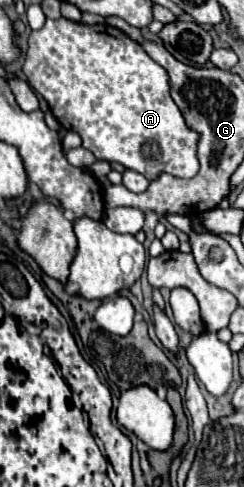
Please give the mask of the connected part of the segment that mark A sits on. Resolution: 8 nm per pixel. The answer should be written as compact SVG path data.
M64 17L46 19L40 31L32 31L28 39L26 61L22 67L32 89L40 93L62 127L82 137L82 147L94 153L96 159L122 163L126 169L142 173L148 181L160 173L176 177L194 177L198 173L196 143L198 133L190 131L182 113L170 97L166 71L146 55L140 43L132 41L120 29L110 25L84 25Z

